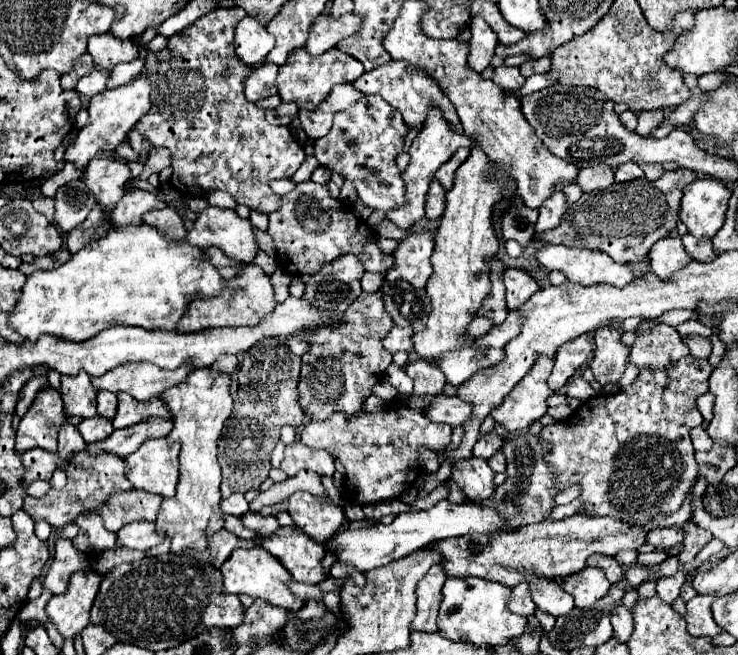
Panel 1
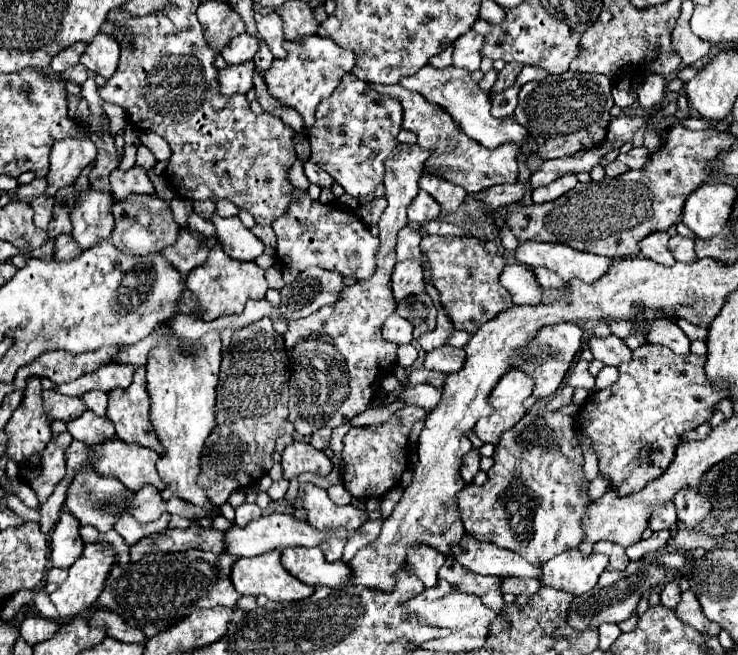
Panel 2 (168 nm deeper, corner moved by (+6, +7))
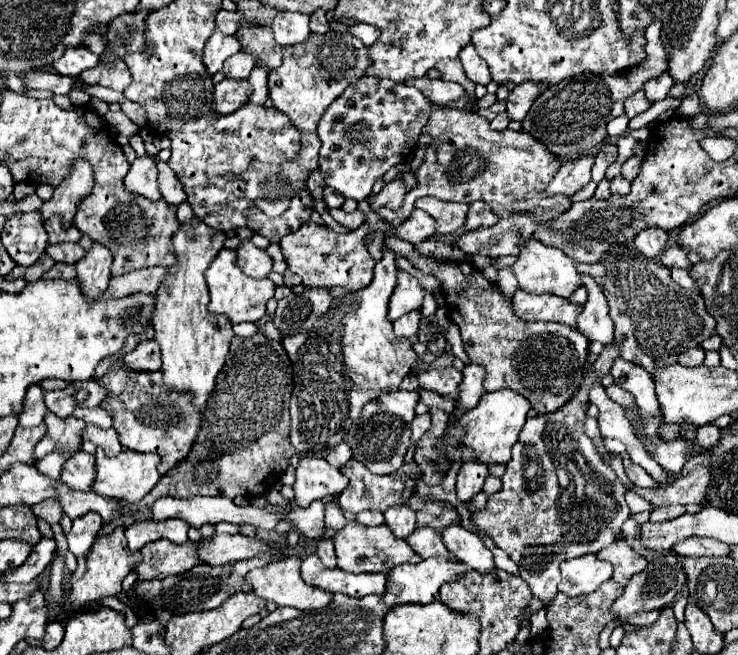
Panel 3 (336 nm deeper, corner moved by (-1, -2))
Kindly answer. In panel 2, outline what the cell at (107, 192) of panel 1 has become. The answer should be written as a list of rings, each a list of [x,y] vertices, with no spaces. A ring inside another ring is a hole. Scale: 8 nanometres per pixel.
[[[89,188],[79,194],[77,206],[71,210],[73,222],[73,240],[81,250],[95,246],[101,240],[111,238],[113,216],[109,210],[113,208],[113,196],[109,192],[99,192]]]

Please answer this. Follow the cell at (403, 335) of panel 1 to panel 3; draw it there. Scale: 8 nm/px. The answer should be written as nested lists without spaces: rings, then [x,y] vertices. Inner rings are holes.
[[[410,311],[408,315],[400,317],[394,321],[394,333],[396,337],[406,337],[412,339],[418,333],[418,321],[420,321],[420,311]]]

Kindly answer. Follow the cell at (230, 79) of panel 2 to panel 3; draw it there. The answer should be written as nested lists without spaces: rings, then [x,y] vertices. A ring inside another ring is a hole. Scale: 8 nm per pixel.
[[[224,79],[214,87],[214,109],[222,115],[234,113],[238,107],[246,105],[252,95],[252,87],[248,79]]]

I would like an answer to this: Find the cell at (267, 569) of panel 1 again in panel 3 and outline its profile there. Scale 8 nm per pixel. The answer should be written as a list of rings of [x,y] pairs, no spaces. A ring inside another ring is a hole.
[[[288,557],[280,563],[270,563],[260,569],[252,569],[246,581],[252,585],[254,593],[276,605],[296,607],[296,609],[320,609],[332,601],[332,593],[308,587],[300,577],[300,559]]]

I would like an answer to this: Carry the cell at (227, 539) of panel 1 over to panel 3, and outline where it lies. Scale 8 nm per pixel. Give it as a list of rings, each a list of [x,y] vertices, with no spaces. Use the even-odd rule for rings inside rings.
[[[158,539],[142,547],[142,563],[136,567],[138,579],[164,579],[168,575],[180,575],[194,565],[202,563],[198,557],[198,543],[172,543]]]

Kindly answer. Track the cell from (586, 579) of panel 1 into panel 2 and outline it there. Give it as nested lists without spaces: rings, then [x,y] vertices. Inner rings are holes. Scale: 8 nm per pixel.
[[[567,550],[543,564],[541,582],[557,590],[581,596],[597,584],[605,568],[607,568],[605,554],[583,556],[577,554],[577,550]]]

